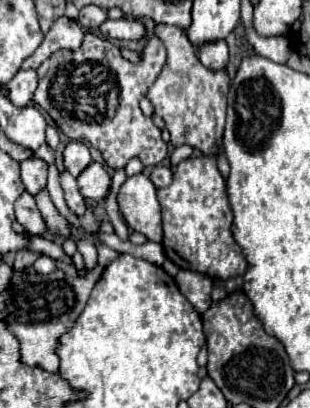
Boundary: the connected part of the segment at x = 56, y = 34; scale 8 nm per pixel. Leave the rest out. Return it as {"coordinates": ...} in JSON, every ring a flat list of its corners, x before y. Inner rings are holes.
{"coordinates":[[59,17,53,21,49,33,45,35,43,43,37,47,37,51,23,61,21,69,37,69,49,55,53,55,59,49,77,49,83,41,83,29,75,19]]}

